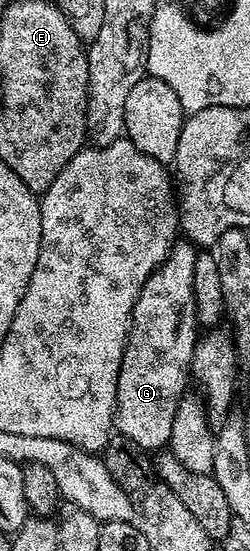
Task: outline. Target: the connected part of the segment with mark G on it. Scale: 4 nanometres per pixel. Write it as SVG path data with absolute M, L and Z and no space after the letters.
M191 242L183 243L171 245L168 256L142 286L133 308L132 327L118 374L114 428L137 449L169 447L175 411L186 396L184 387L190 384L192 355L198 339L192 289L198 248Z

